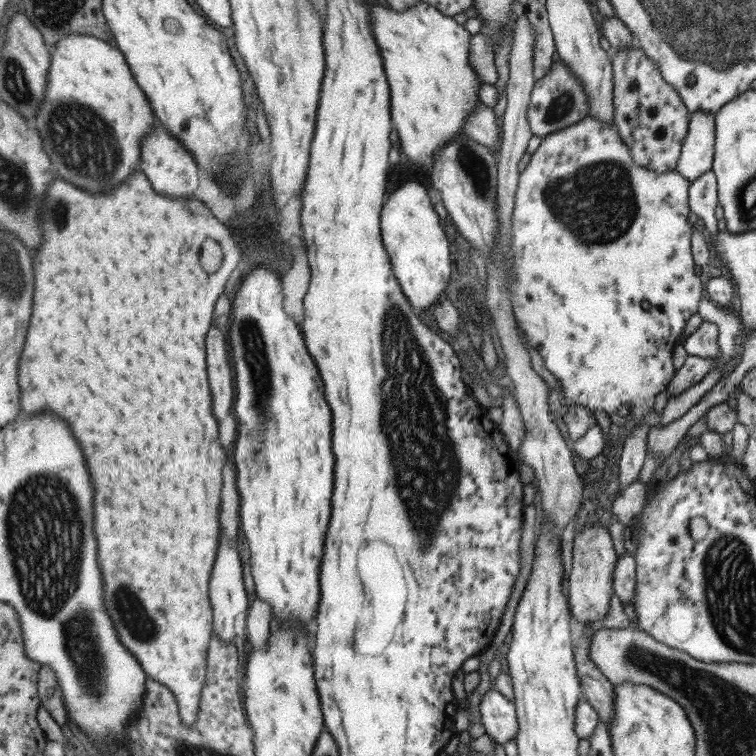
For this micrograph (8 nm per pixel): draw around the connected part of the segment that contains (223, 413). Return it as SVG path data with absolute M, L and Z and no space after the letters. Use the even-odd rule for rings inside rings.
M215 322L207 332L205 350L207 350L205 362L207 362L207 382L211 392L211 412L219 423L229 414L233 402L233 374L227 356L227 342Z

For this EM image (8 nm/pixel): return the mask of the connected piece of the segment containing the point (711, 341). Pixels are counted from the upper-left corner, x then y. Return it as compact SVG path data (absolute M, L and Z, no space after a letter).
M701 321L700 325L681 343L689 356L718 358L719 347L716 341L718 328L712 323Z

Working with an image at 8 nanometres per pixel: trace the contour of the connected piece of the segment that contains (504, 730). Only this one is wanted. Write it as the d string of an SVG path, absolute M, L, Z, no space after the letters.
M494 688L480 696L478 713L484 732L493 742L502 746L510 738L515 738L518 724L513 703Z

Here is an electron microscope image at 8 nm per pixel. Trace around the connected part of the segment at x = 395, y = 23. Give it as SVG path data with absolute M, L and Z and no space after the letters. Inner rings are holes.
M423 2L415 3L403 12L395 12L389 6L379 4L367 4L367 7L371 17L371 35L383 61L383 71L388 84L390 119L391 124L395 126L399 150L413 166L423 168L426 173L432 156L444 147L445 143L463 134L464 120L481 103L477 99L480 93L477 91L477 84L482 81L473 72L467 58L471 36L451 17L443 16Z

